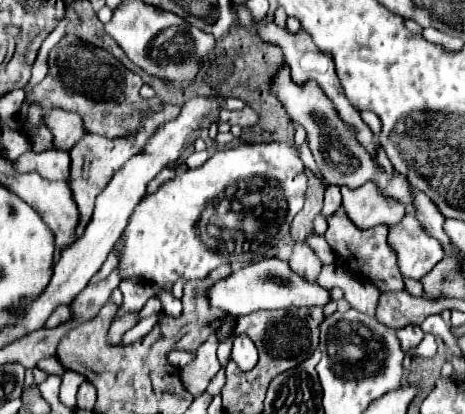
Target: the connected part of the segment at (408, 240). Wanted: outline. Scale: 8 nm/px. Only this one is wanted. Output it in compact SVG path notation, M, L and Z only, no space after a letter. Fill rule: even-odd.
M412 214L402 224L390 226L390 244L398 252L398 266L408 278L424 278L442 258L442 246L428 236Z

